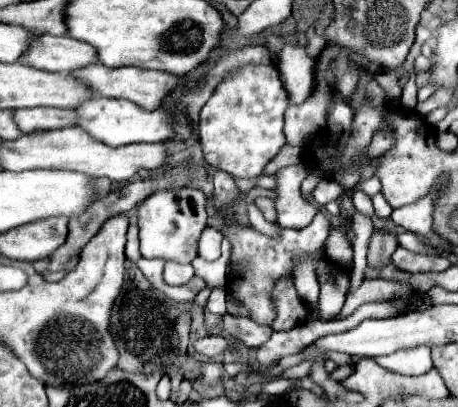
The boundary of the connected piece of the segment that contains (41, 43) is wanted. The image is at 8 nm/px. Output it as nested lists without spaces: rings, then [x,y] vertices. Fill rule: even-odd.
[[[45,34],[37,38],[33,48],[25,54],[21,62],[49,72],[75,72],[79,68],[99,62],[99,58],[97,50],[91,44],[69,36]]]

